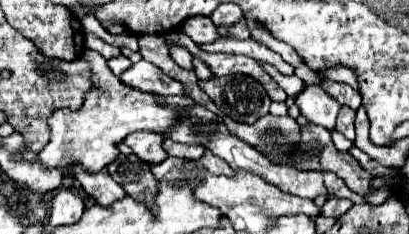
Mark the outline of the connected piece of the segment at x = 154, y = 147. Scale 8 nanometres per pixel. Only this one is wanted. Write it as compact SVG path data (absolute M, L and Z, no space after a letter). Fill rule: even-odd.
M134 132L124 140L138 158L142 158L148 164L158 164L160 160L166 160L168 154L162 148L164 136L154 132Z

